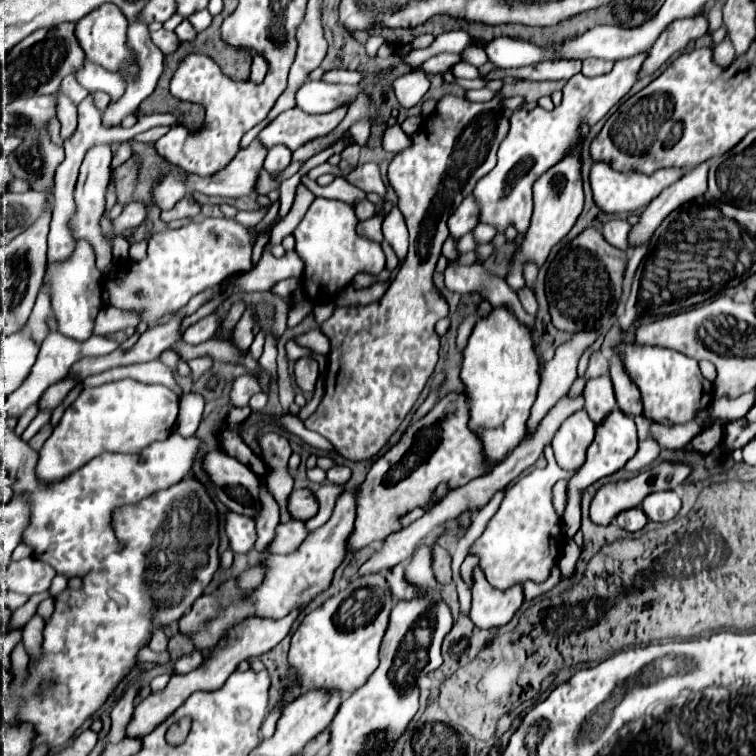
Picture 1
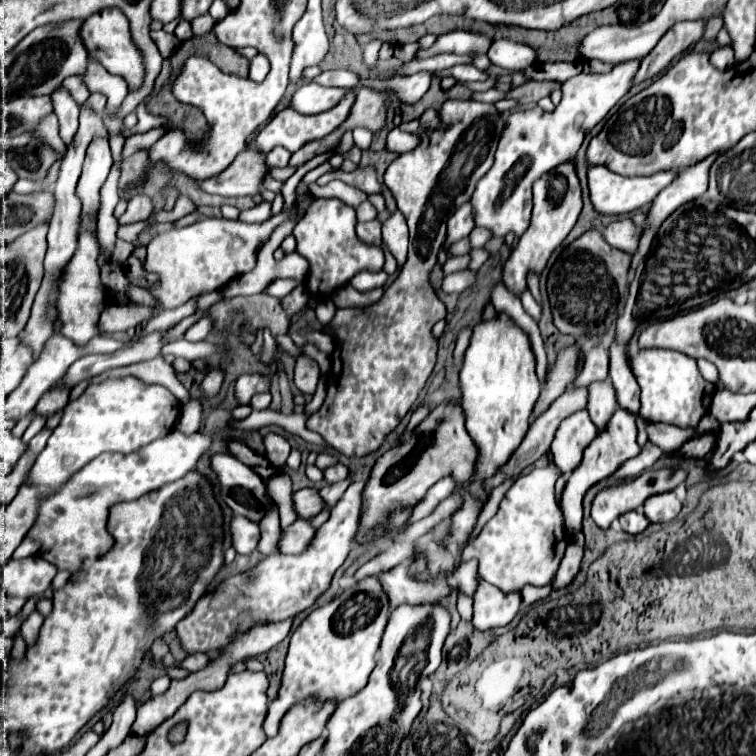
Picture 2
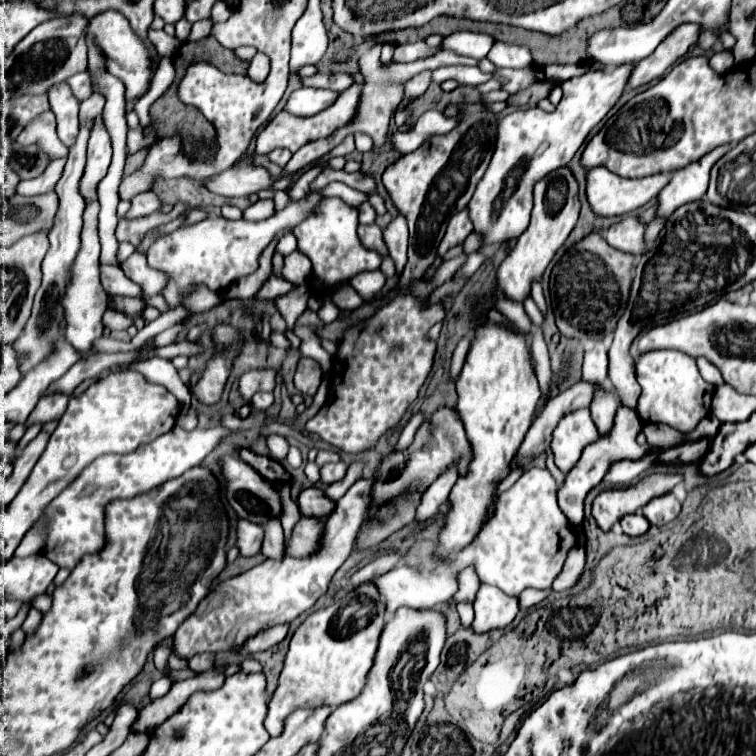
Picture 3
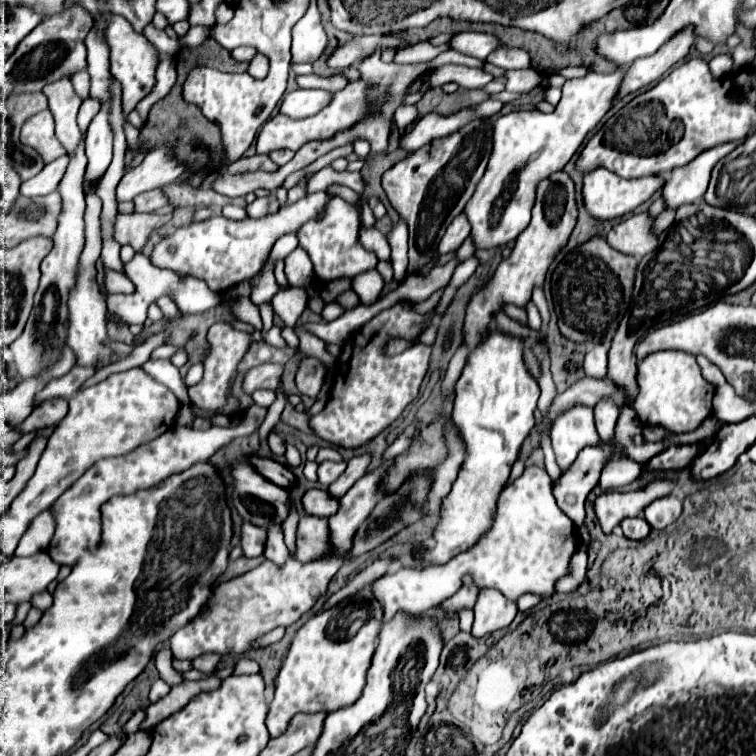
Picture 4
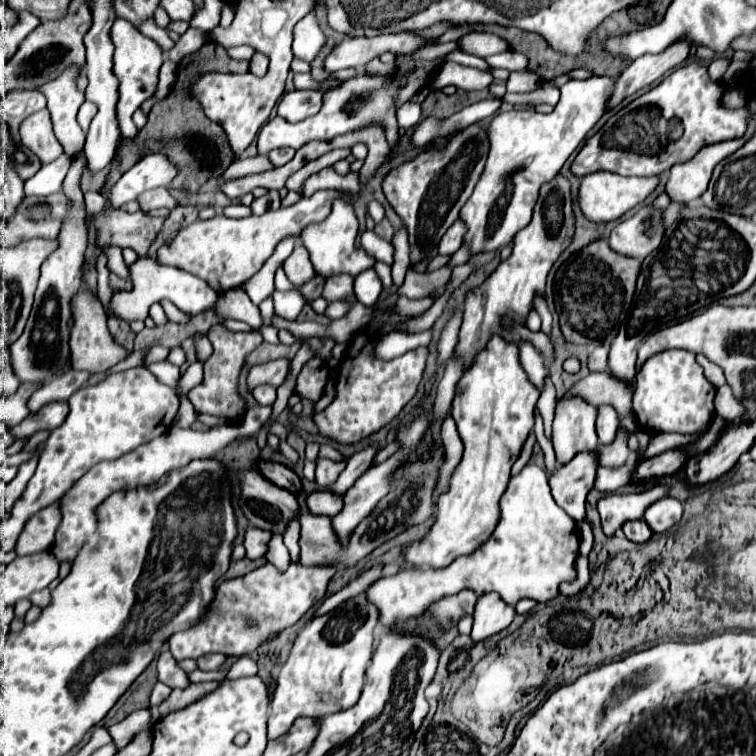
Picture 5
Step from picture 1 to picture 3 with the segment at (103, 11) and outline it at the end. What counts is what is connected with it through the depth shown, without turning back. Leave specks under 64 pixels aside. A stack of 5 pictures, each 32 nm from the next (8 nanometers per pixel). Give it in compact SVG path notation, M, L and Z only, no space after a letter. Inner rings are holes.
M106 10L102 14L92 16L88 20L86 40L90 40L92 44L96 44L96 46L102 48L106 70L112 72L114 76L120 76L120 80L124 80L124 84L126 84L126 98L142 96L148 90L148 86L150 86L148 50L144 50L144 46L140 44L140 40L136 40L136 36L134 36L128 20L120 12Z

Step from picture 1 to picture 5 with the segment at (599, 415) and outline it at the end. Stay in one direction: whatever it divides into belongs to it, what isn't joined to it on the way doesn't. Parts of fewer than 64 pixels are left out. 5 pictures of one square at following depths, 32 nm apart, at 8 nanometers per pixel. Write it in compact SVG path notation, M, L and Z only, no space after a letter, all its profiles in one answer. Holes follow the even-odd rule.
M602 404L598 406L598 418L596 418L596 430L598 430L598 438L600 438L600 444L612 444L614 438L616 438L616 430L618 430L618 412L608 406L608 404Z

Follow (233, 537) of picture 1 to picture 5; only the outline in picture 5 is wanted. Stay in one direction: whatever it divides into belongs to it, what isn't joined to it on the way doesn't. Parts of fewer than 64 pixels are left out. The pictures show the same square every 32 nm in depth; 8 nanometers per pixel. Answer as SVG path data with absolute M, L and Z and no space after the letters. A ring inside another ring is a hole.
M246 528L244 534L244 548L246 548L246 558L254 560L254 558L262 558L264 552L268 550L268 536L270 532L264 532L260 528Z

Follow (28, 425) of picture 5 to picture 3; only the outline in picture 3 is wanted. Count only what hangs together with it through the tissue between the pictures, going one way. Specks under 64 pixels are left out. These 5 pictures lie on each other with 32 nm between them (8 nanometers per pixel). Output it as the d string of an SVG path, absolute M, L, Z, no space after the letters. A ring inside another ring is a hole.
M46 394L38 400L36 408L32 410L30 424L34 424L34 422L46 424L54 418L60 418L62 412L66 410L66 406L68 406L68 396L66 394Z

